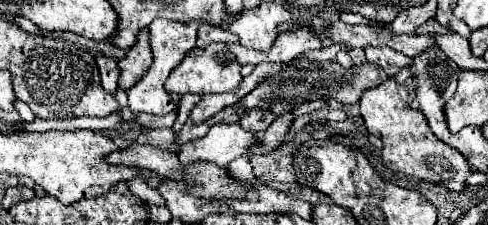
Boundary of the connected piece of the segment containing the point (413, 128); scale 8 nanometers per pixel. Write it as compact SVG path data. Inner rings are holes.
M390 78L388 84L382 84L378 88L372 88L370 92L362 94L360 114L364 118L366 130L382 140L382 162L384 162L384 166L388 170L394 170L394 172L400 172L400 174L406 174L406 176L414 176L414 178L418 178L422 182L438 184L438 186L444 186L444 188L448 188L452 192L462 192L464 186L466 186L466 178L472 174L472 168L470 168L468 160L458 150L450 148L448 144L442 144L430 132L430 128L428 128L426 118L422 116L422 112L418 112L418 110L414 110L410 106L412 104L412 98L414 98L414 82L410 78L404 84L396 84L394 78Z

